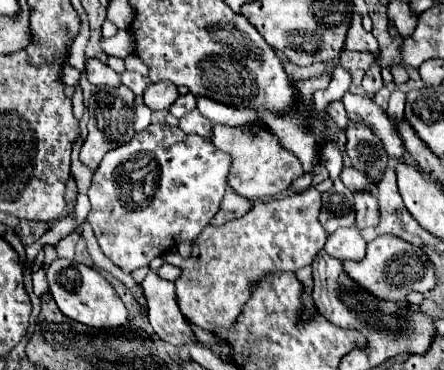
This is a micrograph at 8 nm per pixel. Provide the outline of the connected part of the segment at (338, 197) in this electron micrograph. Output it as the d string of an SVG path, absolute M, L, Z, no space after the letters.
M335 180L333 188L323 194L323 210L321 210L321 224L327 234L333 234L341 226L355 224L355 208L353 208L353 192L347 192L341 180Z

